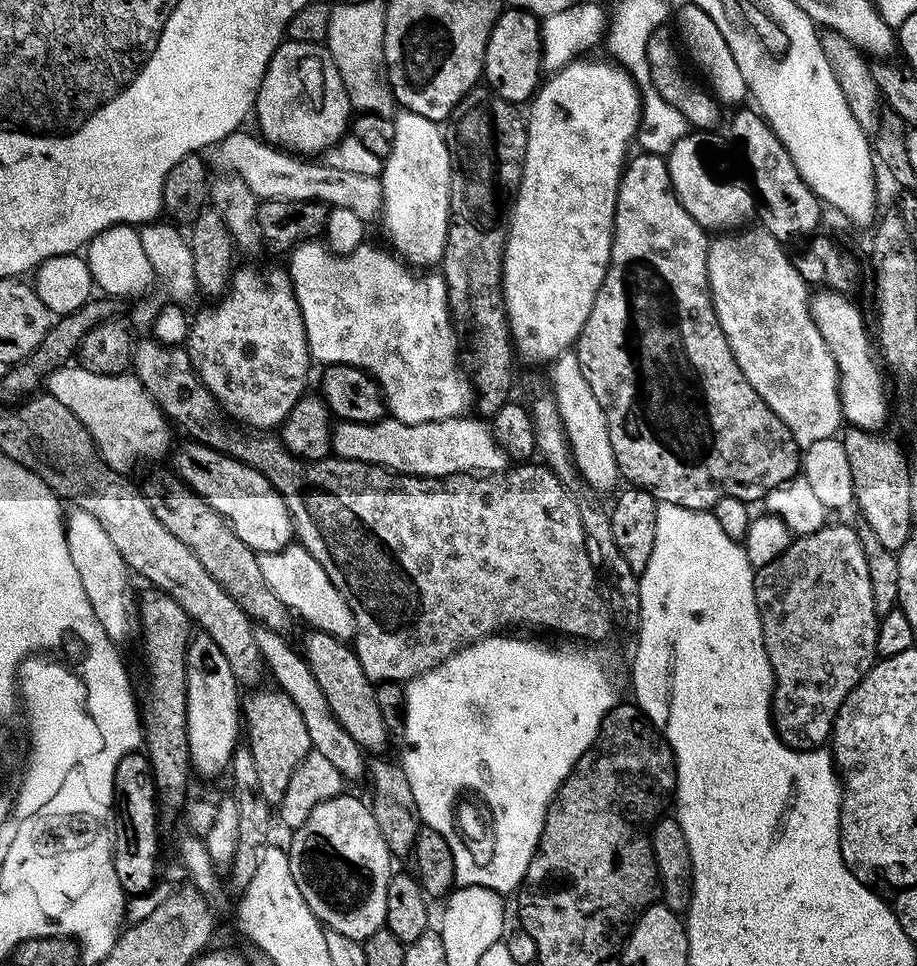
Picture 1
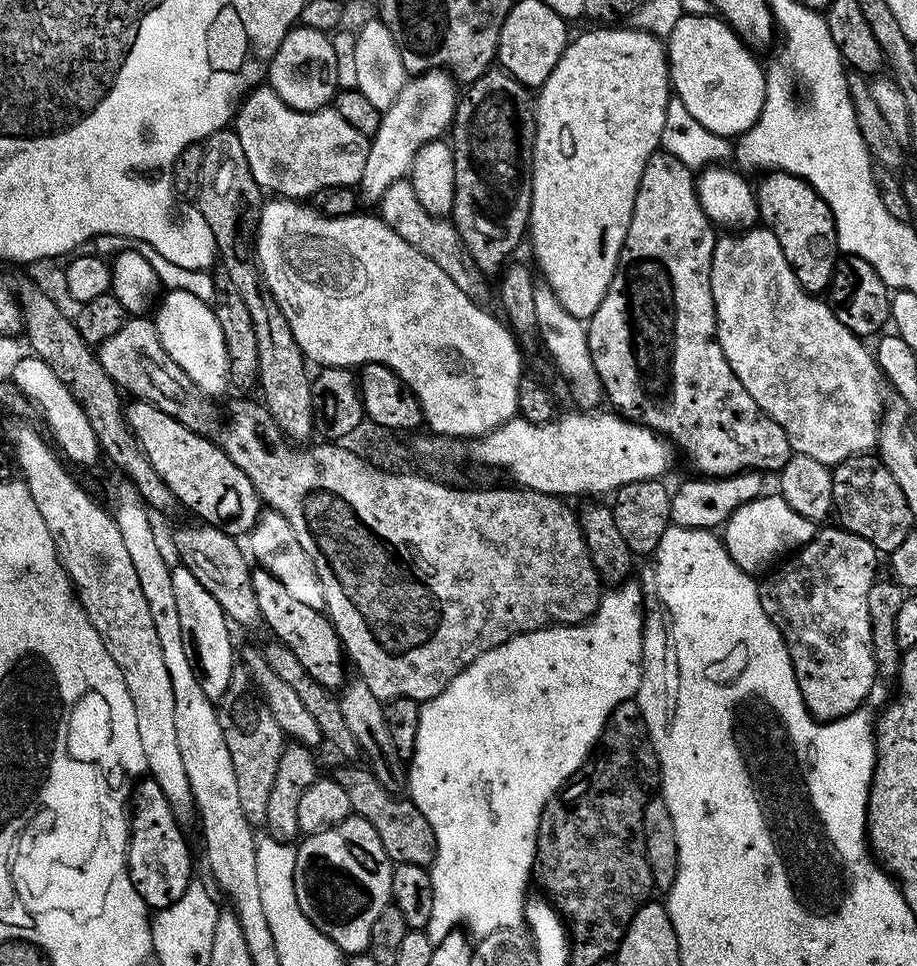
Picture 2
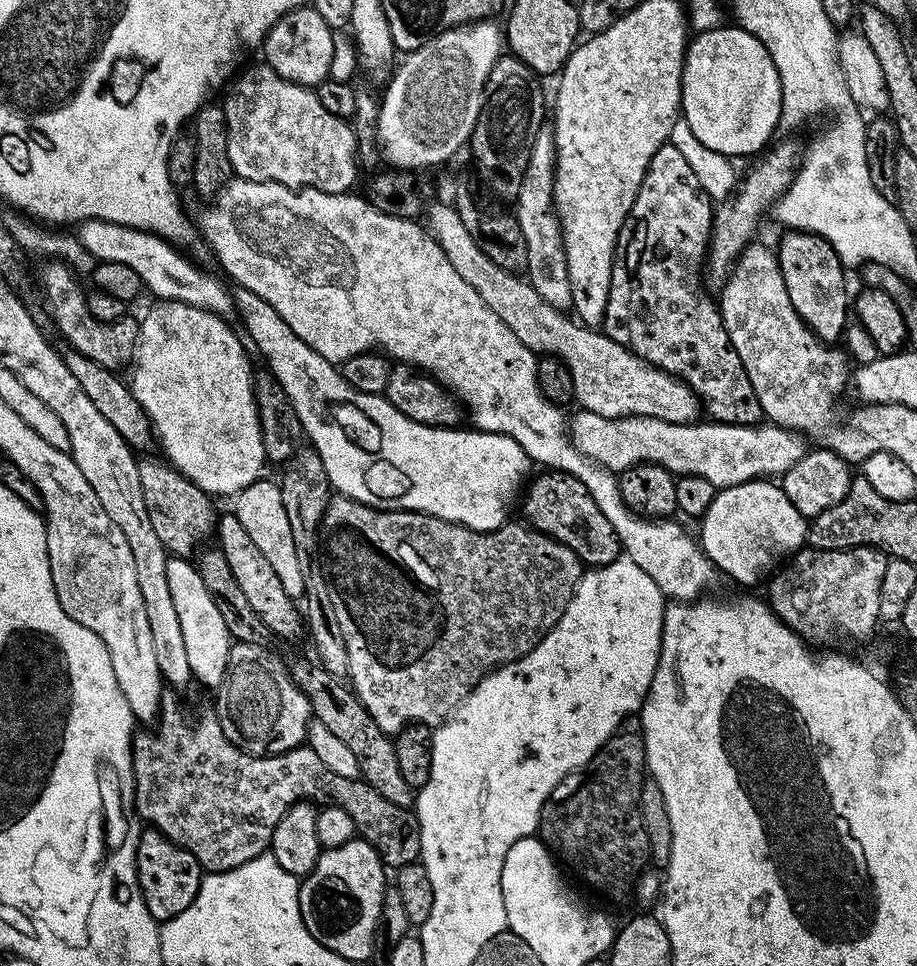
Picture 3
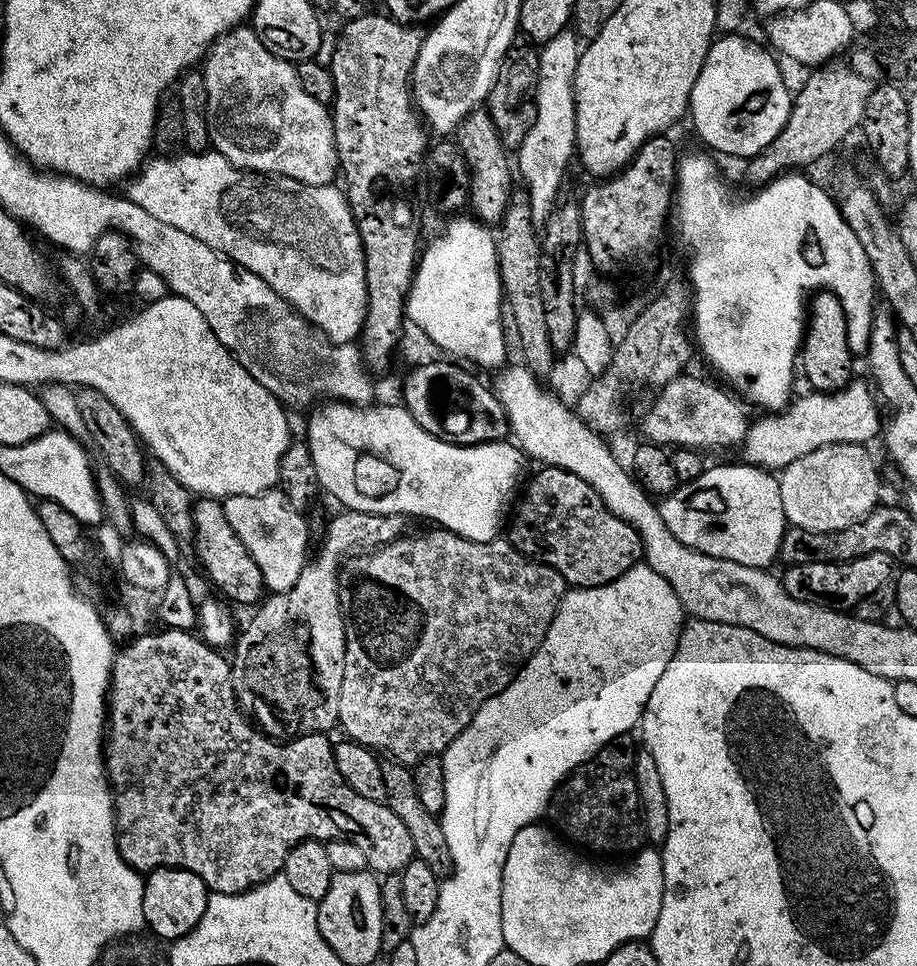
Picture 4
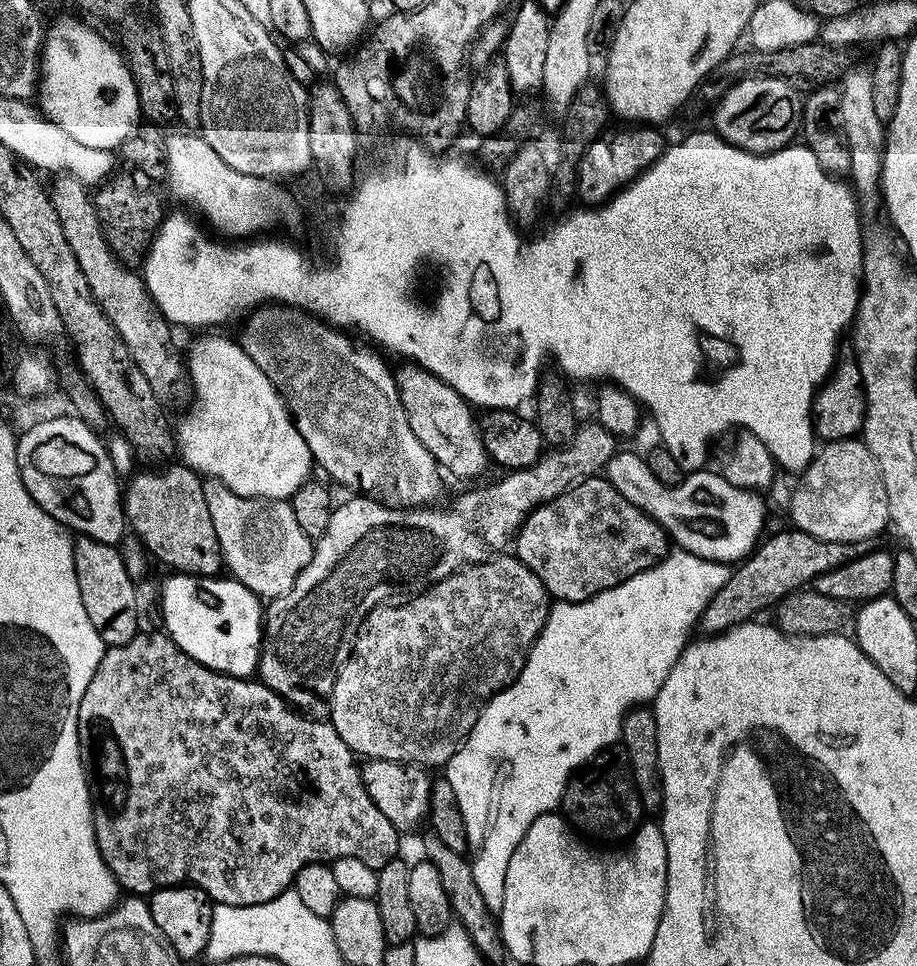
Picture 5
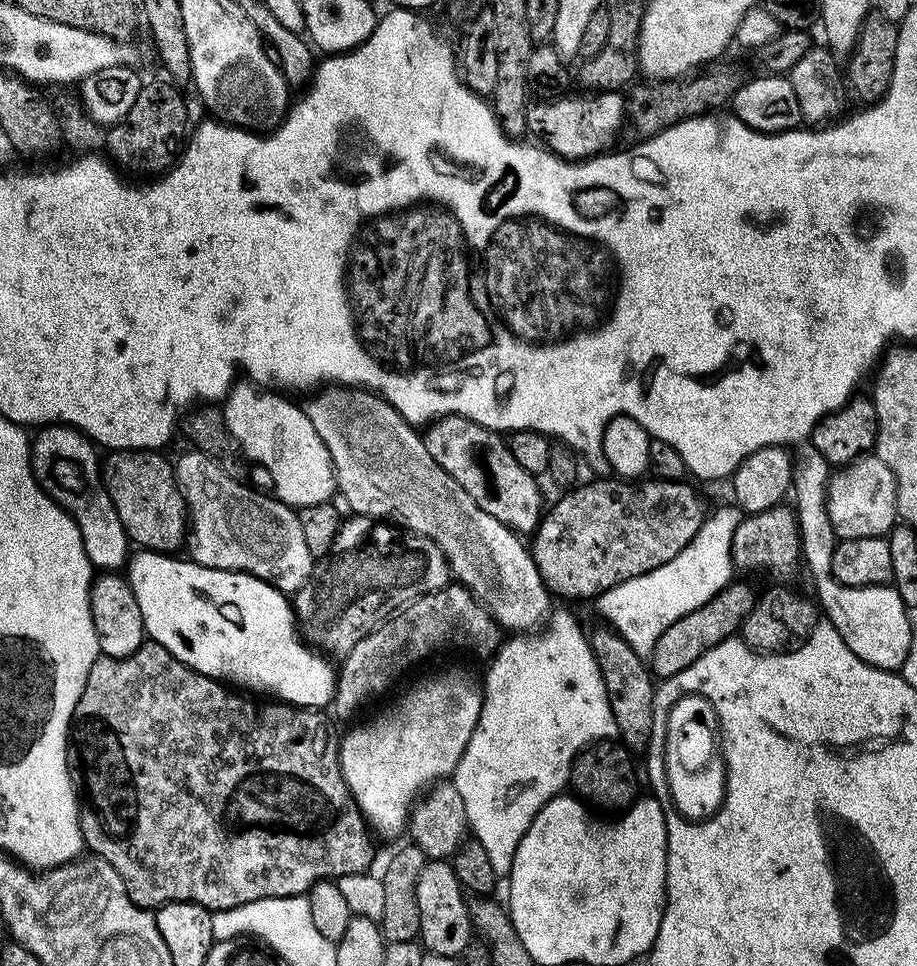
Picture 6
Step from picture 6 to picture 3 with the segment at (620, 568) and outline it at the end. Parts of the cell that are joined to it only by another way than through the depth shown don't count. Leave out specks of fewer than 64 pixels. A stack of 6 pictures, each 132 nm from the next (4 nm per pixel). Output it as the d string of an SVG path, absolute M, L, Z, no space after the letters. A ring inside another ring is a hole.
M555 470L541 471L541 476L536 481L531 481L524 500L524 516L531 527L537 532L552 536L558 542L570 546L574 554L578 554L580 563L585 566L601 568L610 562L614 562L620 555L622 549L620 539L610 526L610 518L598 510L598 502L586 490L586 486L578 478L574 478L569 472L558 472Z

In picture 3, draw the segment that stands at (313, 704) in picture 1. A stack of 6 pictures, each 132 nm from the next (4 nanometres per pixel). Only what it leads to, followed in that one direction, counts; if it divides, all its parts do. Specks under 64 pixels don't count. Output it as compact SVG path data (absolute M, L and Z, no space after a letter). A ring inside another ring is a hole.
M141 459L138 463L138 479L142 481L142 499L146 501L146 514L165 550L172 556L188 558L193 555L192 551L195 553L205 543L203 540L207 536L213 535L218 512L212 509L214 500L209 493L187 480L171 464L160 460Z

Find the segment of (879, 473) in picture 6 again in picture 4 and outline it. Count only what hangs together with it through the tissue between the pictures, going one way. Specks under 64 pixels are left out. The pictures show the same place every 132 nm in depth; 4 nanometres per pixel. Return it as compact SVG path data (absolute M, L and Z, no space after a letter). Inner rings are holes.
M831 444L783 468L778 479L787 523L811 533L837 532L866 518L881 503L880 476L868 450L863 444Z

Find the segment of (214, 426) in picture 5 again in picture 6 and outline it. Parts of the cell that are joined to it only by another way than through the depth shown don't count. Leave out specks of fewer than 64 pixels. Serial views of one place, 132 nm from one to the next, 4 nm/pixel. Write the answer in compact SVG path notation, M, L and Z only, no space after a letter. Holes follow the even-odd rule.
M243 382L244 384L237 383L233 387L232 391L228 393L226 399L222 404L222 411L224 413L224 421L226 426L230 430L232 439L236 441L239 451L244 452L253 460L256 464L261 464L262 467L268 471L268 476L272 479L272 484L276 489L274 489L274 495L277 500L283 502L283 504L289 505L297 510L305 508L306 506L314 506L315 504L326 504L333 499L332 495L335 497L337 495L338 489L336 487L336 471L332 465L332 459L330 458L330 450L326 450L326 446L322 442L322 438L318 438L318 430L314 430L314 422L310 422L310 418L304 413L303 407L298 403L291 404L290 401L286 400L285 395L277 394L272 390L265 390L251 382Z

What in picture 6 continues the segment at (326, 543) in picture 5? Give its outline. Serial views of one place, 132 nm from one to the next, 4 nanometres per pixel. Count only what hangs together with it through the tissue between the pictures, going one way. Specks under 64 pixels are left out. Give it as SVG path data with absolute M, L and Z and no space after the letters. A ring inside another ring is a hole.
M349 515L334 538L331 554L315 561L310 578L294 594L296 623L303 639L332 658L343 658L362 638L375 632L397 612L416 603L420 597L445 587L450 580L448 557L430 538L405 532L388 522L370 516Z

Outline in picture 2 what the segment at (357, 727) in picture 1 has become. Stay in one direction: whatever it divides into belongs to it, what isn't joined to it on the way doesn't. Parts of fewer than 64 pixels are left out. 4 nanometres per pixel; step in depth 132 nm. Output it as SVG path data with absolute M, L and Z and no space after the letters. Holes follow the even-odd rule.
M256 566L252 568L252 582L254 594L258 598L261 621L272 631L271 635L280 643L285 644L290 650L294 650L294 658L302 662L306 674L314 678L323 688L333 690L343 689L346 683L344 676L344 664L346 668L346 653L341 644L335 626L324 612L314 610L314 606L306 606L300 599L293 598L286 586L274 578L265 568Z

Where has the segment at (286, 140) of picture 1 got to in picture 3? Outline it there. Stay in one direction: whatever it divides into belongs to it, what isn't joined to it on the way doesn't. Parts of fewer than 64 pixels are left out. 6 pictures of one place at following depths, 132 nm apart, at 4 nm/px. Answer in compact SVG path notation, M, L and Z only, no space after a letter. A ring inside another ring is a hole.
M310 6L296 8L281 18L266 34L262 45L263 59L282 78L305 88L315 89L331 74L334 59L334 29L326 26L326 21Z

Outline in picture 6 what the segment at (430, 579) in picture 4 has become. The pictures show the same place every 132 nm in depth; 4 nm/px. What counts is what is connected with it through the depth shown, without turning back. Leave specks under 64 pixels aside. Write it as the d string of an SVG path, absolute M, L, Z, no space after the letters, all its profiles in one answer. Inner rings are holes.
M456 582L449 583L436 592L420 597L416 603L409 604L407 608L397 612L391 620L381 624L366 638L362 638L362 642L358 642L358 646L354 646L354 650L350 650L343 656L341 664L344 665L339 665L336 679L334 709L336 708L336 712L340 716L354 715L359 710L360 704L382 695L403 672L410 671L415 664L422 663L427 656L432 656L435 652L450 647L451 644L456 648L461 648L464 652L473 652L476 656L491 657L502 644L500 635L502 635L501 629L489 616L487 608L467 588Z

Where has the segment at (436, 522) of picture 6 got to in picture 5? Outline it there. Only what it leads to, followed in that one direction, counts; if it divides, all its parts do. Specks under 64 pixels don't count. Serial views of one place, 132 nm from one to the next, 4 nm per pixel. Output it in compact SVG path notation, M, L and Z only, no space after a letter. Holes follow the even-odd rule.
M272 302L257 307L252 315L243 321L244 329L238 335L239 346L254 358L254 366L258 366L279 390L292 413L298 434L302 434L310 450L315 467L319 471L321 468L330 479L385 504L402 508L435 505L444 488L440 481L441 469L411 430L396 388L396 377L393 369L384 365L385 357L371 347L356 348L347 331L333 328L299 308Z

